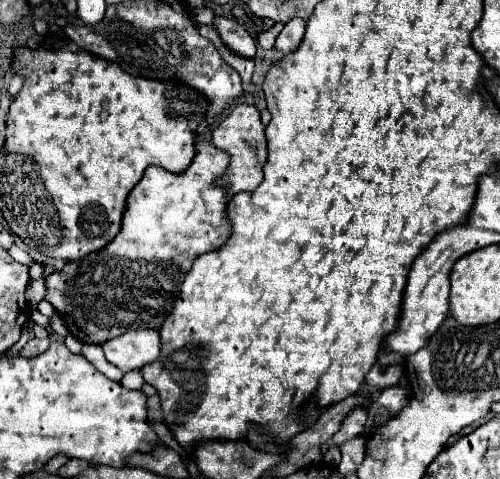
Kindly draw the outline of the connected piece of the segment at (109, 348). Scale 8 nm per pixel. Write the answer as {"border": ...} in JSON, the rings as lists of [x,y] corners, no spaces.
{"border":[[[153,328],[127,330],[125,334],[101,344],[101,348],[111,364],[121,368],[123,372],[129,372],[159,358],[159,338],[159,330]]]}

